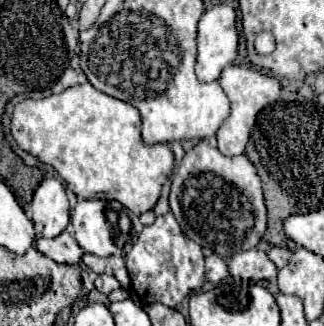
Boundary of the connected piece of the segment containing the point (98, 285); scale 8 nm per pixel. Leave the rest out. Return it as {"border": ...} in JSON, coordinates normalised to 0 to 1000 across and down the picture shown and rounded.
{"border":[[[306,844],[306,850],[293,856],[293,887],[312,893],[312,899],[324,899],[324,905],[336,905],[343,893],[355,893],[355,887],[367,887],[367,880],[373,880],[367,862],[361,862],[355,850],[343,850],[343,844]]]}

